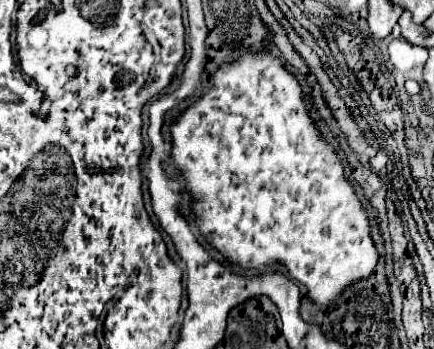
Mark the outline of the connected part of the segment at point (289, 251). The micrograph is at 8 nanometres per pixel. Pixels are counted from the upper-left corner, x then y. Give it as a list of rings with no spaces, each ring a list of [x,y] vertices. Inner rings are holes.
[[[249,52],[243,60],[233,62],[233,64],[223,64],[209,80],[209,92],[205,92],[193,106],[189,106],[171,126],[171,138],[173,138],[173,162],[177,164],[177,168],[181,168],[181,172],[185,174],[185,182],[193,194],[195,200],[195,214],[199,216],[199,228],[203,232],[203,236],[207,238],[207,242],[211,246],[215,246],[219,252],[223,252],[231,262],[241,264],[243,268],[259,268],[263,264],[271,264],[271,262],[281,262],[287,266],[289,274],[299,280],[301,284],[307,286],[309,290],[309,298],[317,304],[335,304],[343,292],[343,288],[359,278],[367,278],[375,264],[377,264],[377,250],[371,242],[369,236],[369,220],[367,214],[361,208],[361,202],[357,202],[355,198],[355,190],[351,188],[351,184],[345,180],[343,176],[343,164],[341,158],[335,154],[335,150],[321,138],[321,134],[315,130],[305,104],[303,104],[303,92],[301,86],[297,82],[297,78],[293,74],[289,74],[283,68],[283,62],[275,60],[271,54],[261,52],[261,54],[253,54]]]

